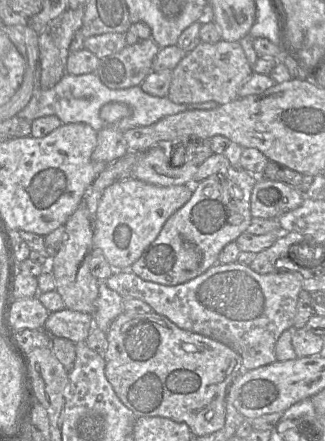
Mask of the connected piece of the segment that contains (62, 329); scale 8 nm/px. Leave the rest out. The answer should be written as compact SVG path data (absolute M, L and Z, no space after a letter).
M67 308L49 312L43 325L44 330L52 337L66 338L73 343L85 341L94 327L91 315Z

